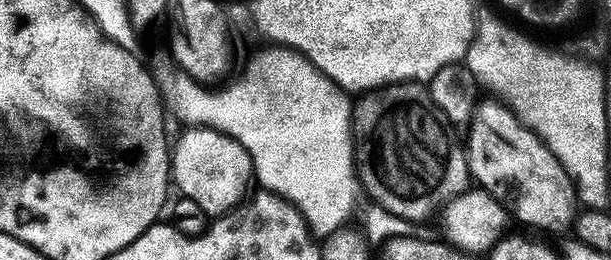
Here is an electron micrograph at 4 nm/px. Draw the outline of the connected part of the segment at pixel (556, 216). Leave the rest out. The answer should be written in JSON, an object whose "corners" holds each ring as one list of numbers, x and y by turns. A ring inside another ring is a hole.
{"corners":[[499,100,494,101,480,101,469,119,471,135,467,138,466,169,482,189,503,203,525,225,537,226,541,230,563,230,566,226,568,229,577,213,577,195,571,178,543,139,515,114,511,106]]}

